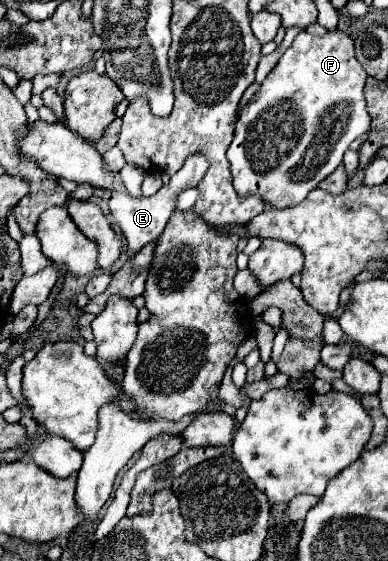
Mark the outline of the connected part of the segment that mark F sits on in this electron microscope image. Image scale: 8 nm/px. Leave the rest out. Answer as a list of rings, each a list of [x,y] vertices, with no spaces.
[[[300,32],[294,44],[282,54],[278,66],[262,82],[260,90],[240,110],[236,120],[234,140],[228,148],[228,160],[232,164],[234,188],[238,194],[256,192],[266,204],[274,208],[288,208],[302,202],[320,180],[332,174],[342,162],[348,146],[368,132],[370,116],[364,102],[364,82],[368,74],[354,56],[354,40],[342,32],[328,32],[324,36],[312,36]]]

